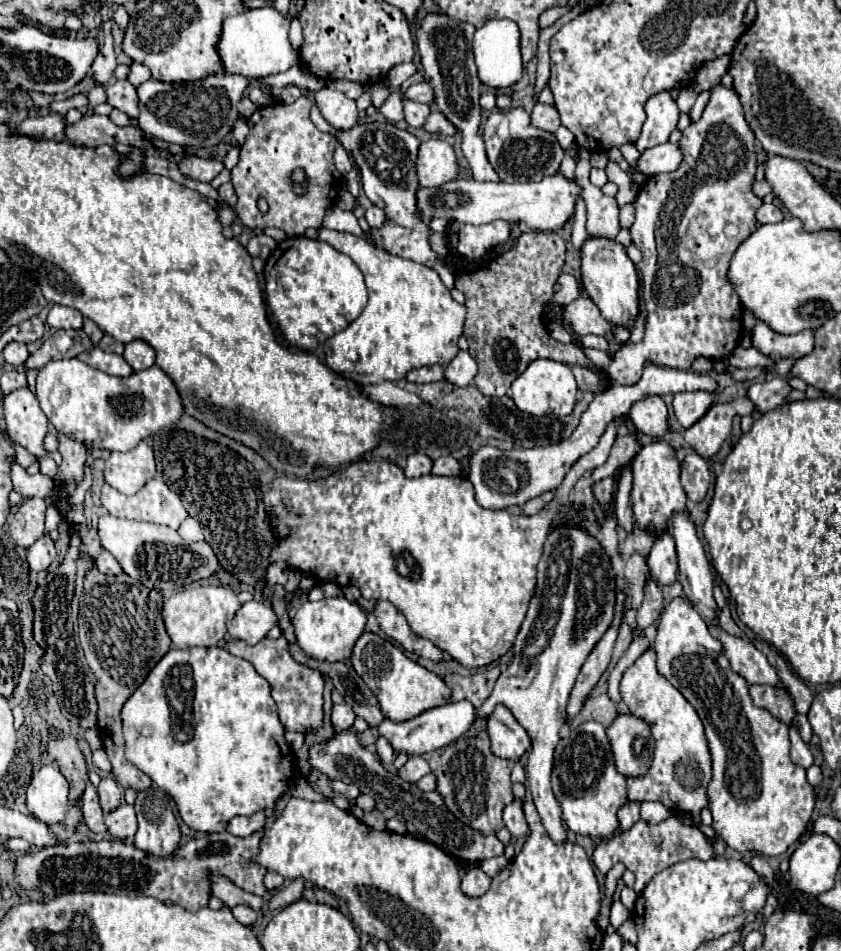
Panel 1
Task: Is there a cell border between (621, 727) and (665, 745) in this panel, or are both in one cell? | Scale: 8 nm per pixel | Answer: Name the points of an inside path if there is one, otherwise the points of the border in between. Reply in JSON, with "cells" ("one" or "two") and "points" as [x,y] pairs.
{"cells":"two","points":[[626,711],[644,720],[650,727],[653,739],[655,740],[653,762],[647,775],[627,777]]}

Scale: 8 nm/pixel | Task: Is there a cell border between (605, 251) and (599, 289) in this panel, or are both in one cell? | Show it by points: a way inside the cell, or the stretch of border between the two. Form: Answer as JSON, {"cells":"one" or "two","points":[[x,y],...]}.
{"cells":"one","points":[[611,270]]}

